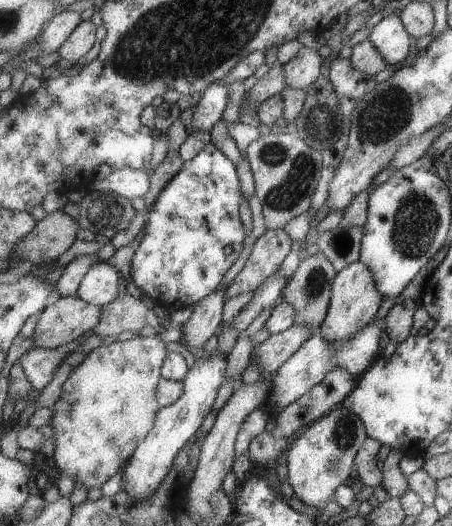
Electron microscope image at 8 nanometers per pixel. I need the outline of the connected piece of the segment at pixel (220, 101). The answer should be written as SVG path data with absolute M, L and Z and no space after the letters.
M219 81L213 83L204 93L192 113L191 133L208 132L218 121L223 120L226 107L230 103L230 89Z

